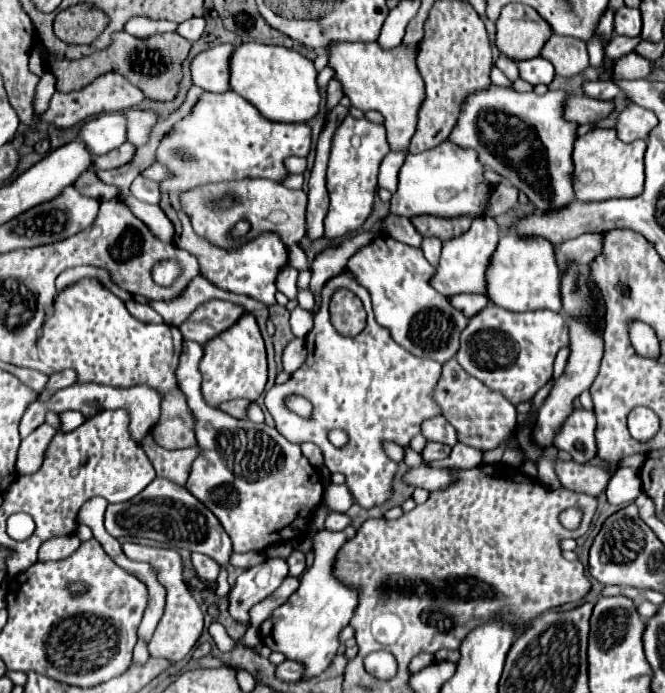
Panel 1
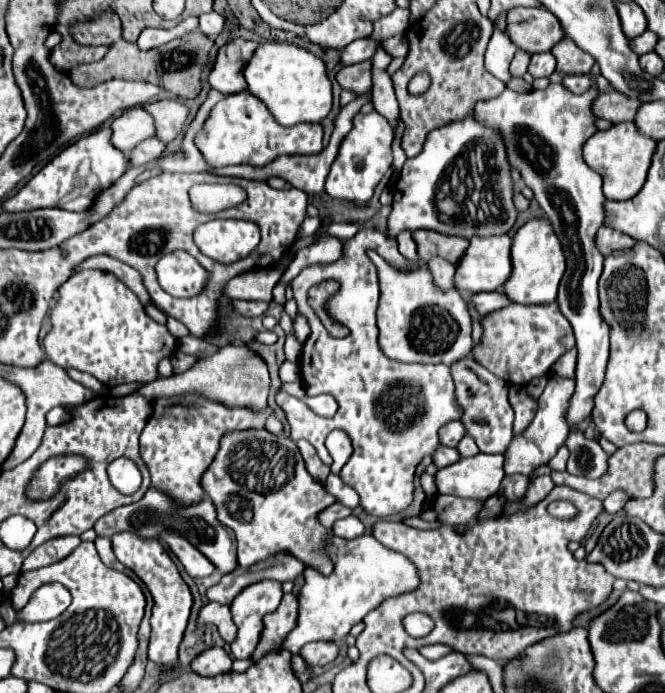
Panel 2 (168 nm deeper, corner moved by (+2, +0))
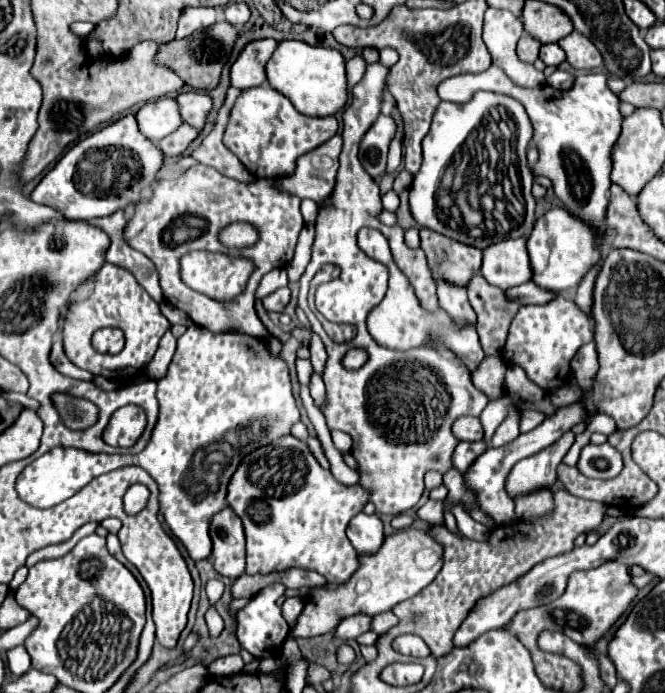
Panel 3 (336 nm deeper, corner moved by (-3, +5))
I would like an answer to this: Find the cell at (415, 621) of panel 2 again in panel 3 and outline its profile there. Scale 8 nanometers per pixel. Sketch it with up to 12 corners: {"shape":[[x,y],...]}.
{"shape":[[392,611],[373,617],[370,630],[381,635],[397,623]]}

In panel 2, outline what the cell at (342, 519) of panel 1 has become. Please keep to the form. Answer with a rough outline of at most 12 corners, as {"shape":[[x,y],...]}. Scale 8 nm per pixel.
{"shape":[[355,515],[335,521],[339,537],[363,535],[363,523]]}

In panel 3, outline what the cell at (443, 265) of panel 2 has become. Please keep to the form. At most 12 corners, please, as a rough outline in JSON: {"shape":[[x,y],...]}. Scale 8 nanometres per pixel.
{"shape":[[438,284],[438,298],[456,328],[476,324],[466,288]]}

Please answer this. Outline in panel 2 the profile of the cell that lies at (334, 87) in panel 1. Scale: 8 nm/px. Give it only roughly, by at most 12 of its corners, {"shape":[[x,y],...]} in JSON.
{"shape":[[371,61],[341,67],[337,83],[357,97],[371,91]]}

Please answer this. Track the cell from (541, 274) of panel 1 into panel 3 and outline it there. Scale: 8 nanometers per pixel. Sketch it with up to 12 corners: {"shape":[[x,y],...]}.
{"shape":[[566,208],[536,220],[528,238],[534,282],[578,288],[598,266],[606,226]]}

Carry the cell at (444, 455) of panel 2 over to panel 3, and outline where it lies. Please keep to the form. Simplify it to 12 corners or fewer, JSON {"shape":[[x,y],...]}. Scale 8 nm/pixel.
{"shape":[[460,442],[454,468],[466,472],[486,448],[486,442]]}

